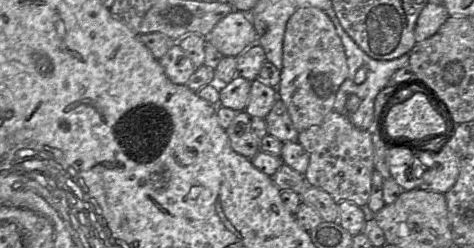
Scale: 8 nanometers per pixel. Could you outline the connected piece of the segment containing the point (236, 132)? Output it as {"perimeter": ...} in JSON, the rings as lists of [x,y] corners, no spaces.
{"perimeter":[[[238,112],[226,129],[232,150],[250,160],[260,151],[260,140],[251,128],[251,117],[245,112]]]}

